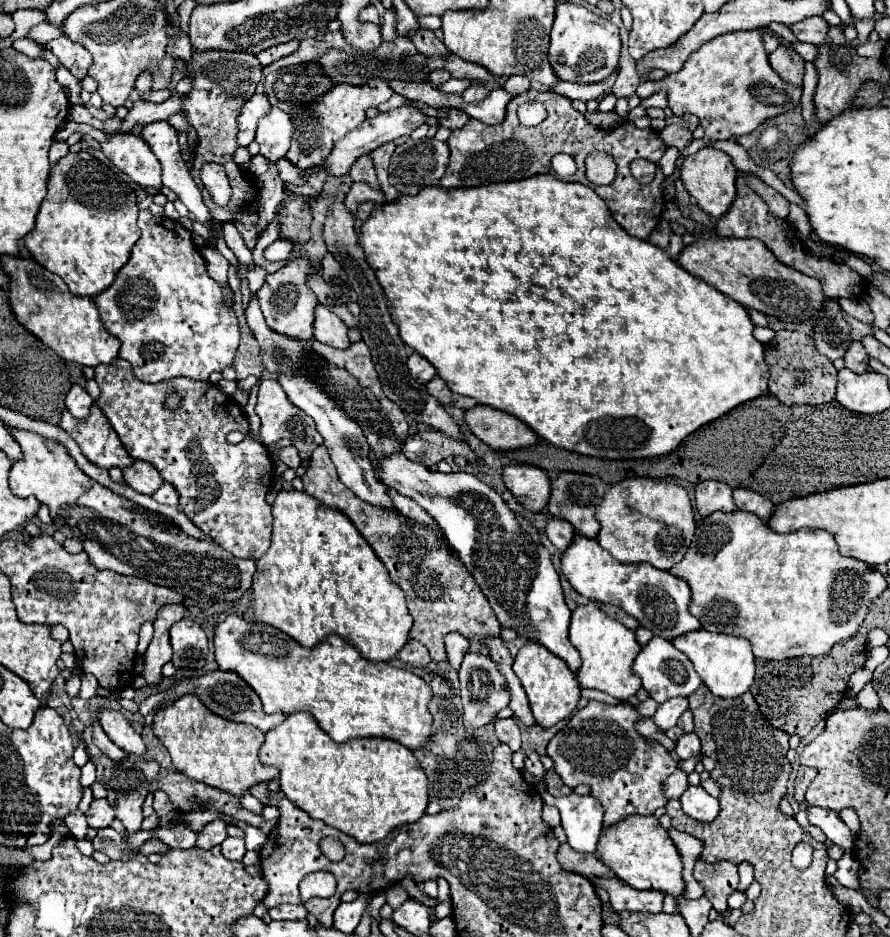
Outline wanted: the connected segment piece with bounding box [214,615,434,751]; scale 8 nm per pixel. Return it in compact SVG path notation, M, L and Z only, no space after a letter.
M230 615L214 631L214 657L220 669L236 671L260 695L262 709L266 713L280 711L284 715L290 715L306 711L338 743L356 737L384 737L394 739L412 751L430 743L434 719L428 711L428 703L432 701L432 689L428 687L428 683L408 669L398 669L388 663L366 661L338 635L332 635L320 645L308 649L280 629L264 623L248 623L236 615Z

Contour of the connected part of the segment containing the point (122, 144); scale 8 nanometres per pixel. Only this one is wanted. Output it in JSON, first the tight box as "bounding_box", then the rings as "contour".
{"bounding_box":[56,121,162,189],"contour":[[[66,121],[60,131],[56,131],[56,139],[68,139],[70,133],[78,131],[80,134],[88,134],[92,138],[96,139],[102,147],[102,151],[106,153],[106,157],[116,165],[120,167],[132,181],[136,181],[138,185],[142,187],[154,187],[154,189],[160,189],[162,187],[162,175],[160,175],[160,161],[152,155],[152,149],[148,147],[148,143],[144,143],[144,139],[136,137],[134,133],[106,133],[106,131],[100,131],[92,126],[82,123],[72,123],[72,121]]]}

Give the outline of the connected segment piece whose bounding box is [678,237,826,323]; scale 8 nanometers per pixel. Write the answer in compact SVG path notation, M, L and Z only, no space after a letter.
M700 237L694 239L690 245L684 245L684 249L678 255L678 263L690 275L716 287L726 297L742 303L748 309L756 309L764 315L778 317L784 323L812 319L826 299L818 279L780 263L760 239Z

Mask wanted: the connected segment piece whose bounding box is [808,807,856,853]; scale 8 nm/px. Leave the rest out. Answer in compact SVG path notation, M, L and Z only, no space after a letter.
M808 807L808 819L816 827L820 827L834 845L838 845L846 853L854 851L856 835L846 827L846 823L834 811L828 811L824 807Z

